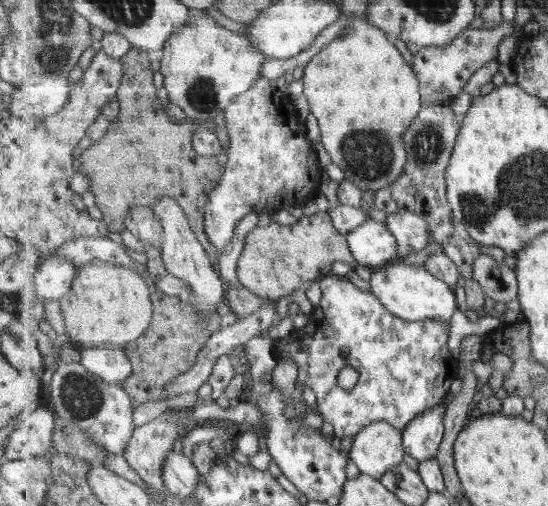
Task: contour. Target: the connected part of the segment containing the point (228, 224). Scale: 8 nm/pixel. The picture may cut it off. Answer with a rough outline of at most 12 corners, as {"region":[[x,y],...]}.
{"region":[[262,76],[225,109],[229,163],[205,207],[220,255],[243,217],[304,207],[314,143]]}

